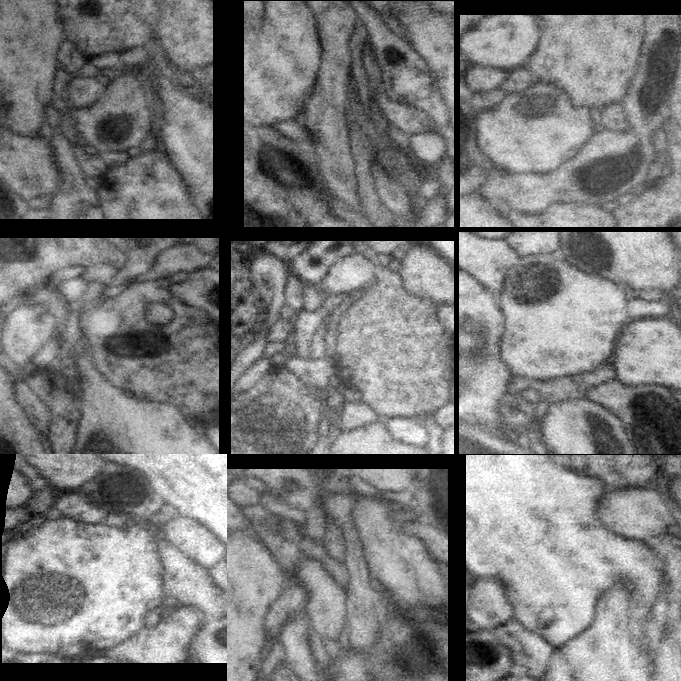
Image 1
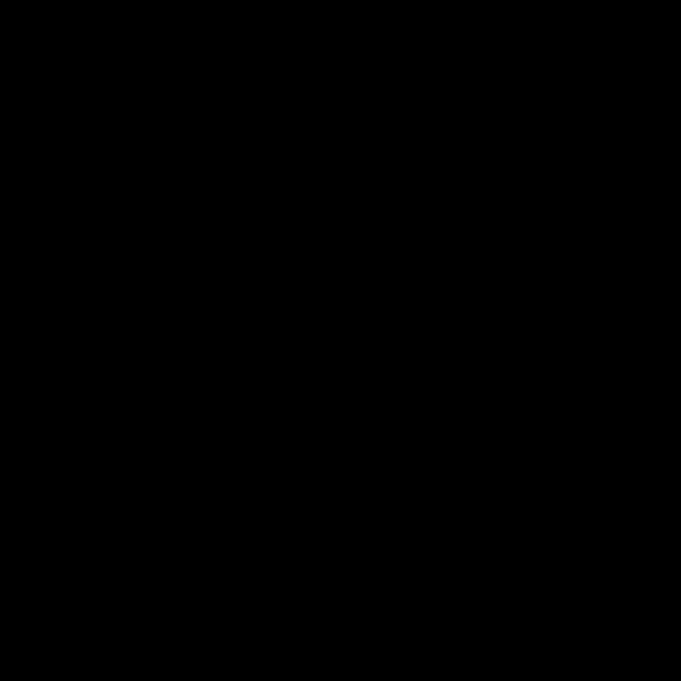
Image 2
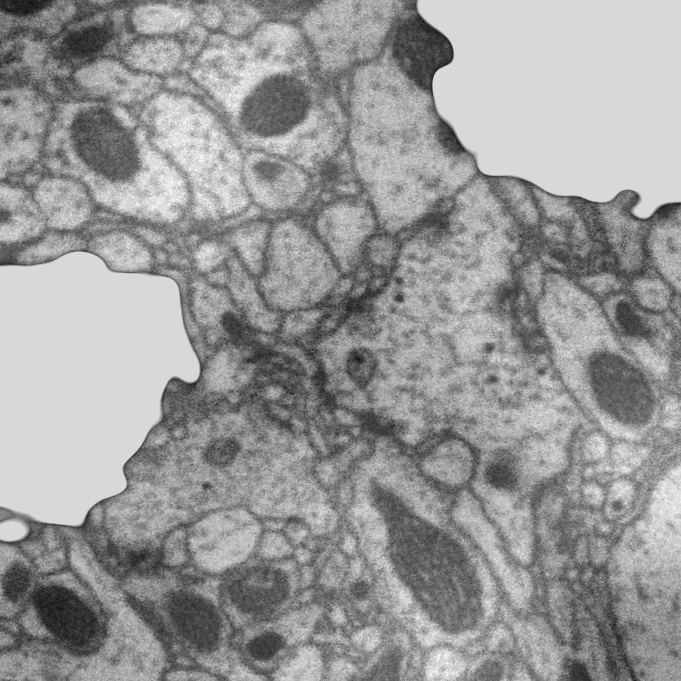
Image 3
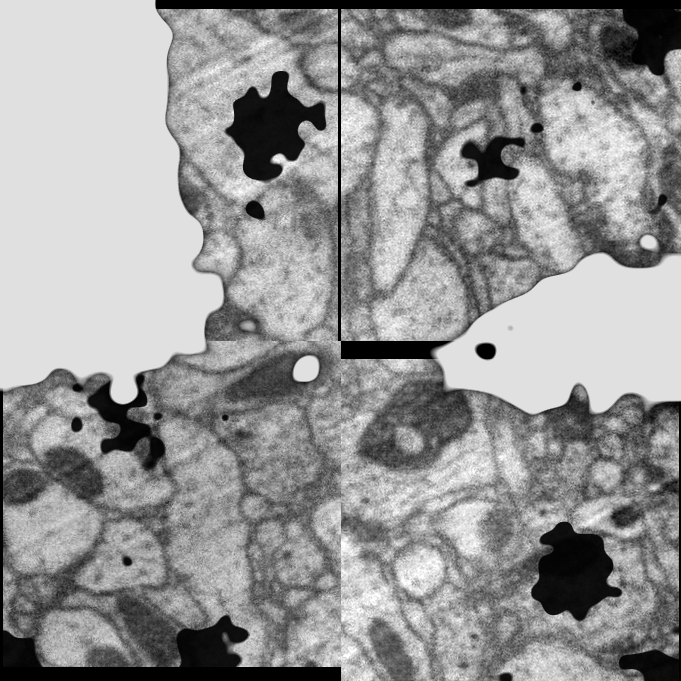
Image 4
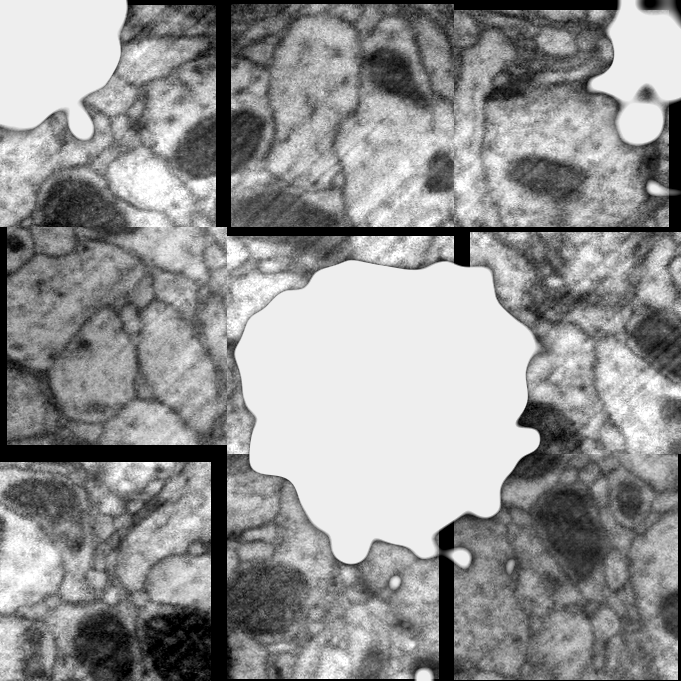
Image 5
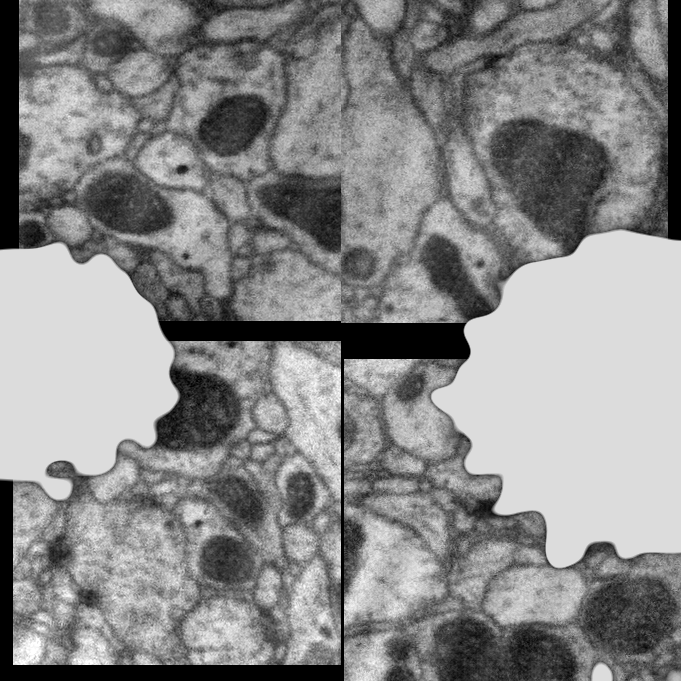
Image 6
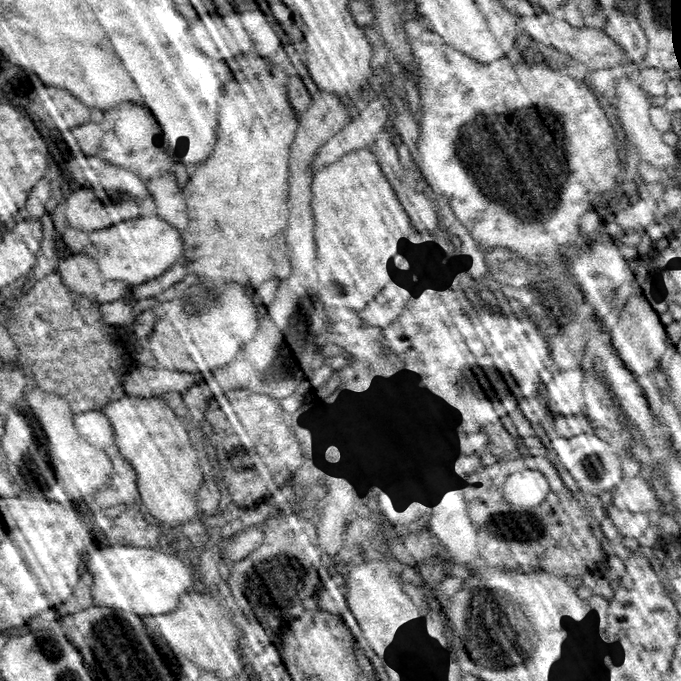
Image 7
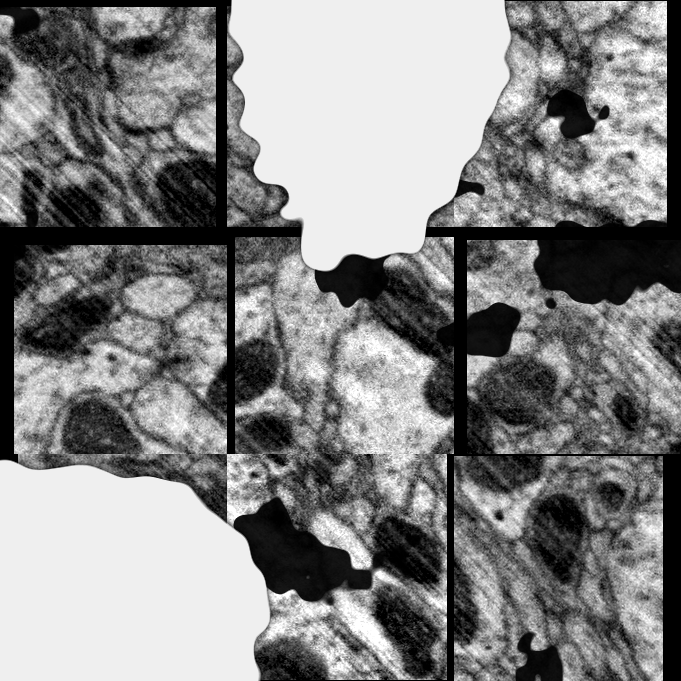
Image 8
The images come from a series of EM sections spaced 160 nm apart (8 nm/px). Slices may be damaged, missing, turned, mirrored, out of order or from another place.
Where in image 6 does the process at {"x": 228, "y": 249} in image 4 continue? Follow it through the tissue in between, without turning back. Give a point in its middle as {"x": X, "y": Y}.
{"x": 121, "y": 203}

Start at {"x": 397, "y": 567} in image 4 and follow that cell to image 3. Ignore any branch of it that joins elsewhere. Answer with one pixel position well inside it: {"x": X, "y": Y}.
{"x": 451, "y": 463}

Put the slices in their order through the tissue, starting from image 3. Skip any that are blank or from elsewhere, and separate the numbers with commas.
3, 8, 5, 6, 7, 1, 4

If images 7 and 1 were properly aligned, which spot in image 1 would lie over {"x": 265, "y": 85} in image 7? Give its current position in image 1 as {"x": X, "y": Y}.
{"x": 640, "y": 555}

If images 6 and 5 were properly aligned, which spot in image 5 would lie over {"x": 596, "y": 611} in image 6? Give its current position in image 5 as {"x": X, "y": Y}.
{"x": 236, "y": 590}

